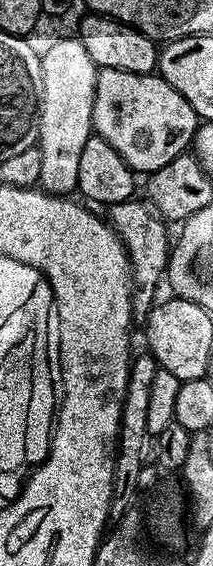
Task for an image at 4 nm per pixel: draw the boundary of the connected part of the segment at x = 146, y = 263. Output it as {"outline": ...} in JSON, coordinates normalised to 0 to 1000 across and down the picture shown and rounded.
{"outline":[[[648,350],[512,362],[512,394],[526,398],[573,431],[592,436],[592,451],[610,456],[610,484],[620,489],[620,521],[629,527],[629,564],[667,569],[728,535],[723,514],[742,509],[742,493],[775,489],[798,465],[808,417],[779,412],[784,390],[765,389],[700,359],[662,360]]]}

